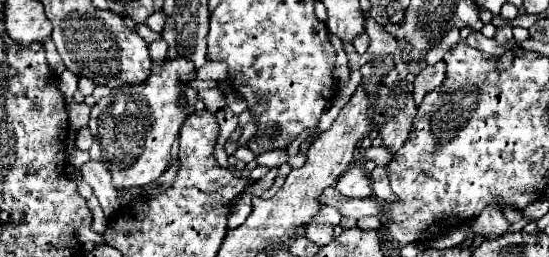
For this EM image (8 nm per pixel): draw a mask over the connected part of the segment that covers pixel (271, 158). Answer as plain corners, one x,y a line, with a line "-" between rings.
272,149
266,155
264,153
258,155
256,161
258,161
258,165
266,165
266,167
280,167
282,163
288,161
288,153
286,153
286,149

